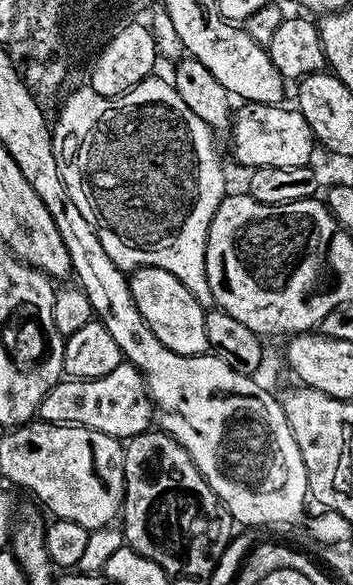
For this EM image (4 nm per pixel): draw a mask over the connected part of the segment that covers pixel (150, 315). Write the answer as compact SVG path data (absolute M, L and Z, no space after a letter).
M140 266L139 269L130 271L129 283L135 307L167 350L178 354L208 353L204 307L191 295L189 288L185 288L185 284L173 276L173 272L165 268Z

